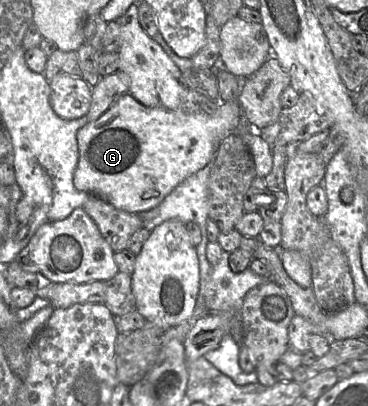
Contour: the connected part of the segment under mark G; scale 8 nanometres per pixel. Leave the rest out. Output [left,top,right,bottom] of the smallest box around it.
[73,93,240,213]

